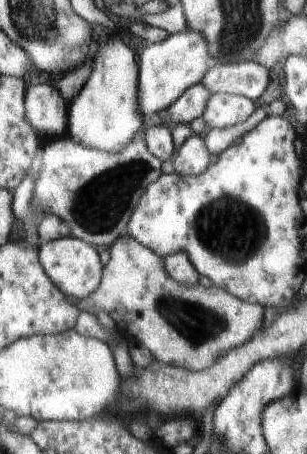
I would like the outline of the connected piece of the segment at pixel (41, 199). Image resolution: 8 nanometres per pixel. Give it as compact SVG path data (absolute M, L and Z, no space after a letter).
M200 84L185 90L184 96L164 109L163 113L145 119L132 142L117 153L73 142L68 135L49 140L42 149L42 168L34 183L30 203L34 203L42 214L59 216L68 224L70 236L100 248L110 247L117 238L129 234L127 226L136 212L142 193L160 176L161 159L149 150L145 133L157 125L190 125L194 118L203 116L211 94Z

